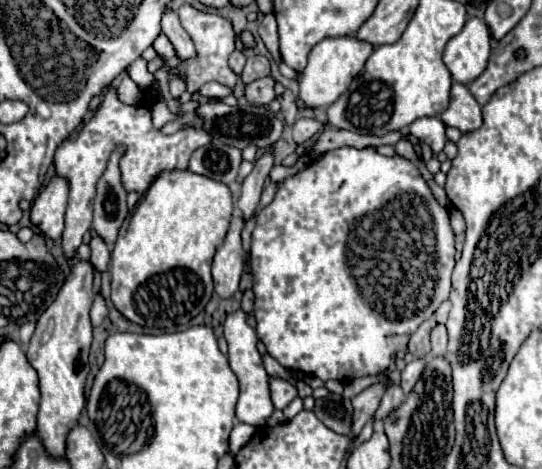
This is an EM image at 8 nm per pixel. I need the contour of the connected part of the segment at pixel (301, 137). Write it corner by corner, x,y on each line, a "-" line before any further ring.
298,119
298,121
294,123
294,127
292,127
294,141
296,141
298,145
310,141
310,139
320,131
320,127
322,127
322,123
316,121
316,119

